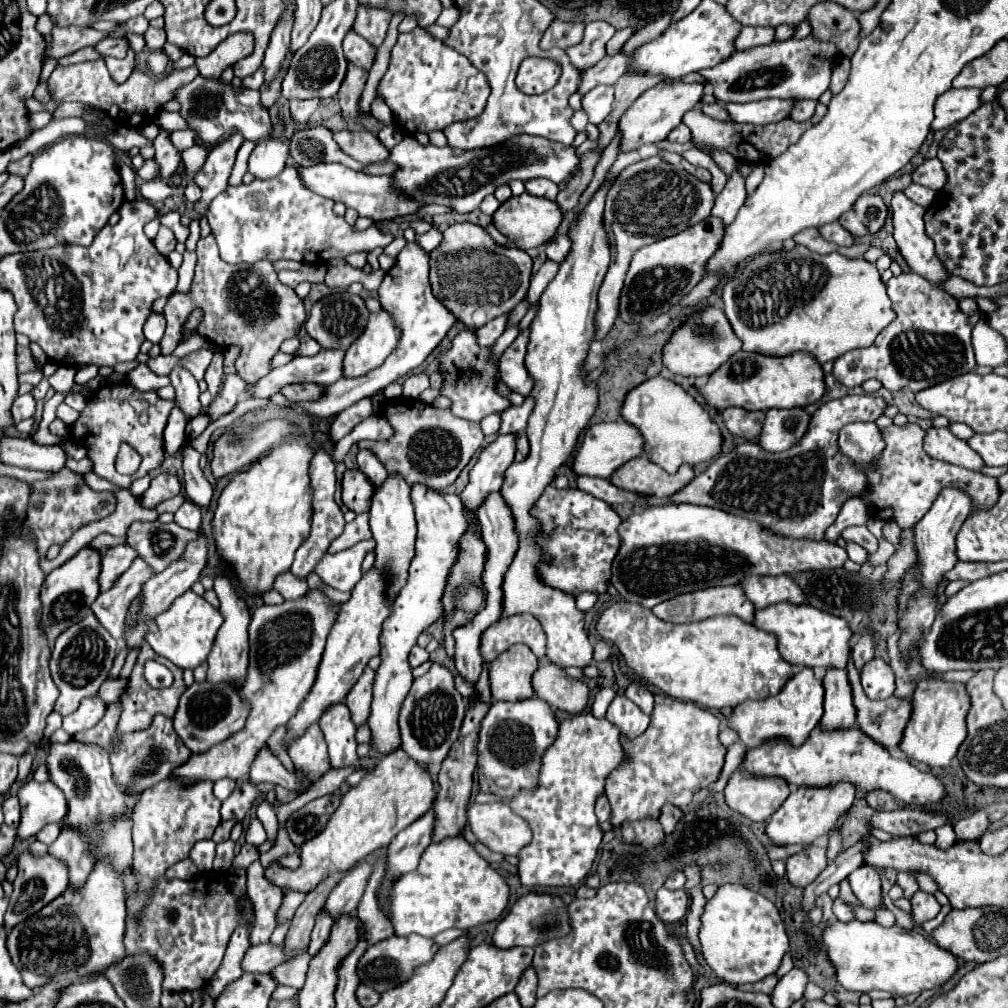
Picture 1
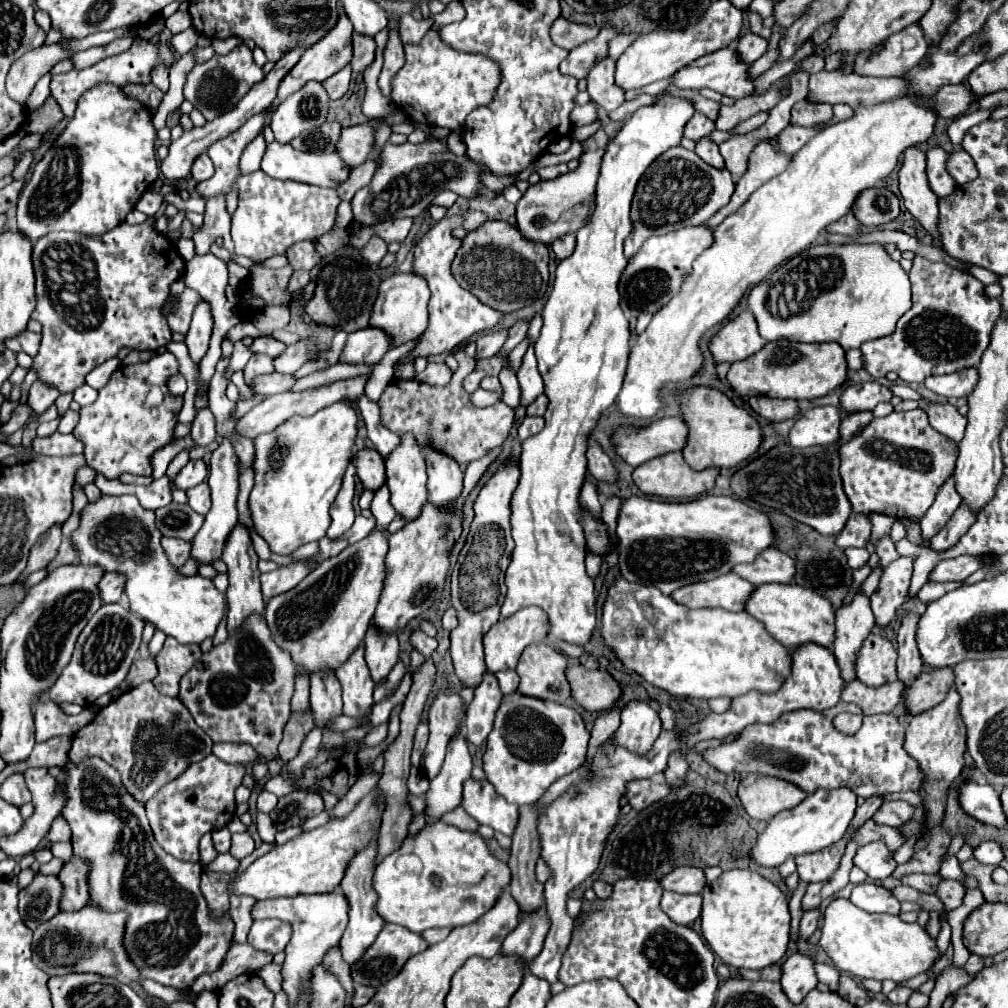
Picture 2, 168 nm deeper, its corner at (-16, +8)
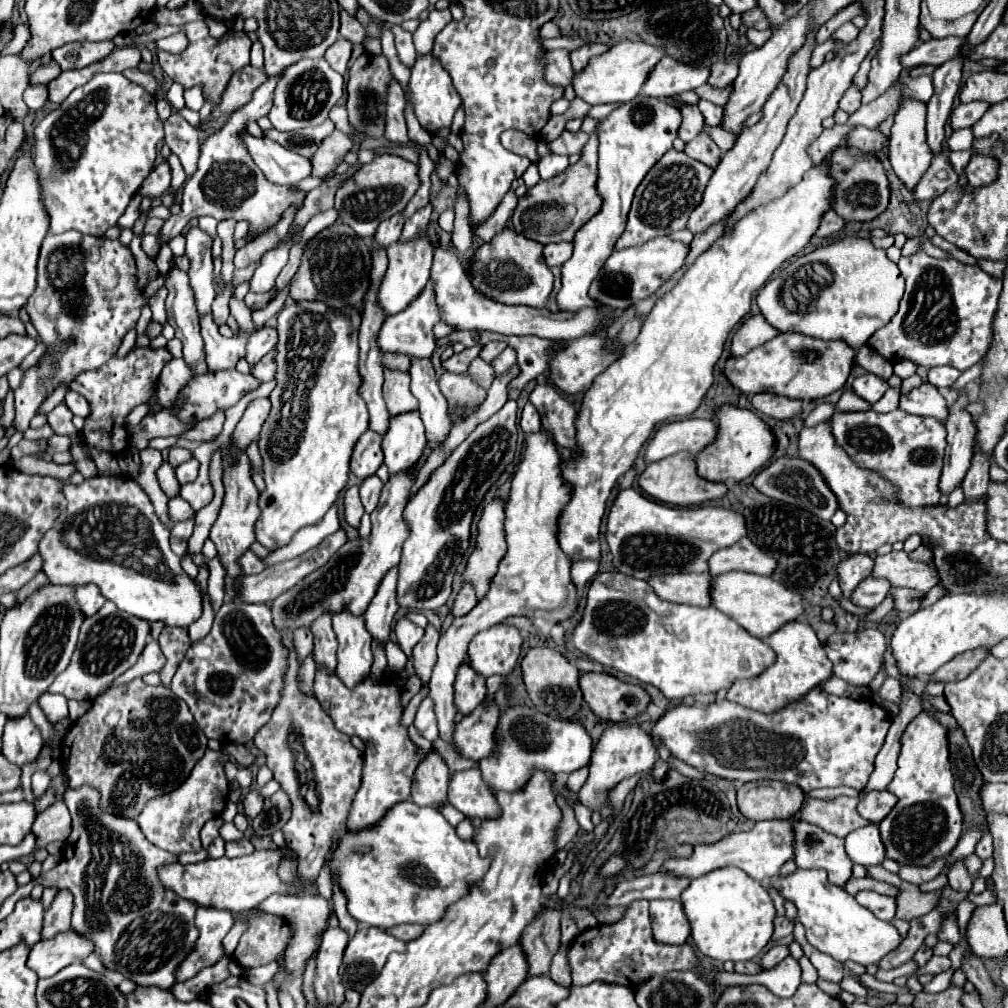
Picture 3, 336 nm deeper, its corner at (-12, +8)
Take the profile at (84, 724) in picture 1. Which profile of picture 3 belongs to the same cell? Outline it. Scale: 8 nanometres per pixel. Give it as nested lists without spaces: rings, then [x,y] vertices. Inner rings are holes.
[[[45,692],[38,699],[38,703],[45,713],[50,712],[50,718],[68,718],[68,704],[64,696]]]

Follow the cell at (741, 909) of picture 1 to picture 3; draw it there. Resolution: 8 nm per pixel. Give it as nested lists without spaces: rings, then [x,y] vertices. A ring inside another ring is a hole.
[[[720,868],[694,878],[680,900],[692,928],[690,936],[704,956],[720,962],[748,962],[772,940],[776,918],[774,902],[760,882],[748,878],[740,868]]]

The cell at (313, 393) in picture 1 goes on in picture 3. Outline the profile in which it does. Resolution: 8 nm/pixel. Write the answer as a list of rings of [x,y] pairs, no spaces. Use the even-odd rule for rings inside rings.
[[[220,370],[220,374],[210,374],[210,372],[208,372],[208,374],[204,374],[204,376],[196,376],[196,378],[194,378],[192,382],[188,382],[188,384],[180,390],[180,394],[178,394],[178,398],[184,398],[184,400],[186,400],[186,404],[180,406],[178,416],[180,416],[180,420],[184,420],[184,422],[204,420],[204,418],[212,416],[212,414],[218,412],[218,410],[230,408],[230,406],[236,404],[244,394],[256,390],[258,386],[260,386],[260,380],[254,378],[252,372],[250,372],[250,374],[240,374],[240,372],[236,372],[236,370]]]

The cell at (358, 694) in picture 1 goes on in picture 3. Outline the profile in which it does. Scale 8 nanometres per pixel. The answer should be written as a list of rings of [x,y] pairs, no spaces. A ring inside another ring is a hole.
[[[392,568],[380,582],[378,592],[372,598],[364,614],[366,630],[370,632],[374,642],[386,644],[390,640],[390,630],[392,630],[392,620],[394,620],[396,610],[398,610],[396,606],[396,568]]]

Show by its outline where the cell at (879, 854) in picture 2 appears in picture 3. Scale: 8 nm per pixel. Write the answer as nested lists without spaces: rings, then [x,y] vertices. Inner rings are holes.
[[[864,826],[854,830],[846,838],[846,854],[854,864],[878,866],[886,858],[886,850],[878,832],[878,826]]]

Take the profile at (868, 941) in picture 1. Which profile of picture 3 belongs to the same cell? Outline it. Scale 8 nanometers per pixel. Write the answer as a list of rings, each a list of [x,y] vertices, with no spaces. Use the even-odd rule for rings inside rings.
[[[796,870],[786,878],[778,878],[772,886],[796,904],[798,920],[806,928],[806,940],[838,962],[852,960],[864,968],[878,966],[886,954],[902,944],[900,932],[890,922],[882,922],[868,908],[862,908],[844,888],[832,886],[824,870]]]

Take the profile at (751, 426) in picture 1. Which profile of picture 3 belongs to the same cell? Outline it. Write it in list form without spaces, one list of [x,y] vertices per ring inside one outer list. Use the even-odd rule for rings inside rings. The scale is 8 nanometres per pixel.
[[[756,394],[752,398],[752,404],[758,412],[762,412],[770,418],[778,418],[778,420],[788,420],[802,412],[800,400],[788,400],[778,394]]]

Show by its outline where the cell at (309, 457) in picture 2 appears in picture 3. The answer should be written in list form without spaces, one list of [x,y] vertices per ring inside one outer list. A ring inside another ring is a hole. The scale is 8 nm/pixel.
[[[288,302],[282,308],[282,312],[278,314],[278,346],[276,346],[276,350],[278,350],[278,356],[276,356],[276,362],[278,362],[276,380],[278,380],[278,384],[270,394],[272,412],[270,412],[268,420],[264,422],[262,432],[260,432],[260,440],[258,440],[260,454],[262,454],[262,470],[264,470],[262,478],[264,478],[266,488],[260,492],[260,498],[258,498],[258,506],[260,506],[262,514],[256,520],[256,540],[262,546],[266,546],[268,550],[276,550],[276,548],[288,544],[300,528],[318,524],[324,518],[324,514],[330,510],[330,506],[336,502],[338,494],[346,488],[348,472],[350,472],[348,462],[350,462],[350,456],[352,456],[352,448],[358,442],[358,438],[368,430],[368,410],[366,410],[364,400],[358,396],[358,386],[360,386],[360,376],[358,376],[358,366],[356,366],[358,364],[358,342],[356,342],[358,324],[360,324],[360,314],[356,310],[354,310],[354,316],[348,318],[344,314],[334,314],[322,302]]]

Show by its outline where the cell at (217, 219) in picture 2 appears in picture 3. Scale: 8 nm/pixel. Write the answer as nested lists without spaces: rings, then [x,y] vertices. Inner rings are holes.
[[[198,226],[190,228],[186,234],[186,256],[190,260],[190,268],[188,268],[188,278],[190,278],[190,288],[194,290],[194,300],[196,300],[196,308],[198,308],[198,316],[206,316],[210,314],[210,306],[212,300],[216,296],[216,288],[214,288],[214,266],[212,266],[212,242],[214,238],[200,230]]]

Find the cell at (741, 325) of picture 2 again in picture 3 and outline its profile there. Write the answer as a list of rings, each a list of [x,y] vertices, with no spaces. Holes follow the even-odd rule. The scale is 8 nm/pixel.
[[[760,314],[758,316],[752,316],[734,334],[732,344],[730,344],[730,354],[732,356],[744,356],[752,348],[762,346],[764,342],[768,342],[770,338],[774,338],[776,334],[778,332]]]

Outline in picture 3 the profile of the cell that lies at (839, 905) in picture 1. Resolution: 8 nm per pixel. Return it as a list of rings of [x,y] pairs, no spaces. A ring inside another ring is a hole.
[[[860,890],[854,896],[854,900],[860,906],[872,910],[884,922],[890,922],[896,914],[896,898],[892,898],[892,896],[882,896],[882,894],[876,894],[872,890]]]

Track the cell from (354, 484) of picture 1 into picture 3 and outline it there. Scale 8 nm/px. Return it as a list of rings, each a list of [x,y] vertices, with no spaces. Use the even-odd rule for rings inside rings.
[[[368,430],[366,434],[360,436],[360,440],[354,446],[352,460],[350,460],[350,472],[358,476],[360,480],[366,480],[368,476],[374,476],[376,470],[382,466],[382,450],[380,450],[382,438],[378,434],[372,434]]]

